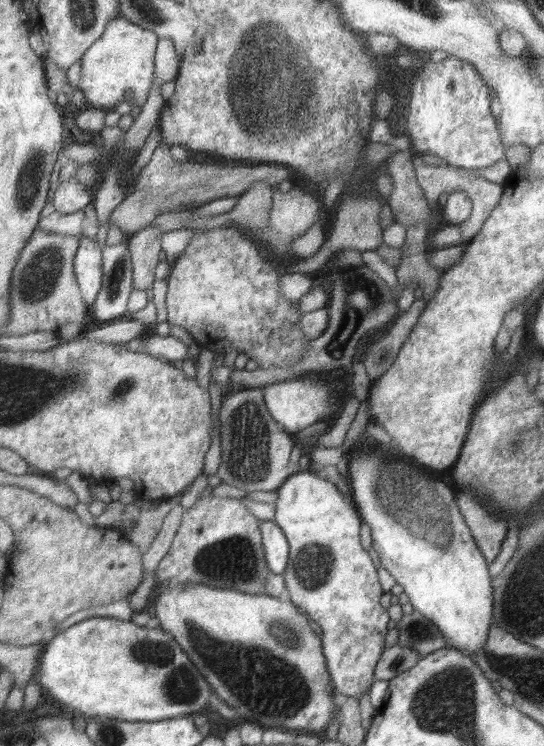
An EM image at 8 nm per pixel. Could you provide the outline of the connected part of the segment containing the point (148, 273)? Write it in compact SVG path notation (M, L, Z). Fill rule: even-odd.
M148 226L140 233L130 237L130 249L133 251L136 290L148 290L156 284L156 276L158 276L158 264L162 261L164 246L162 246L162 238L164 238L166 230L158 228L158 226Z

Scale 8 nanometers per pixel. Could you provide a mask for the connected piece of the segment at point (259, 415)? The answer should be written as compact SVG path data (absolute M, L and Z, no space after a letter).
M260 388L238 394L234 391L234 396L222 404L220 421L222 462L218 476L223 482L235 486L240 492L280 490L294 473L292 452L298 444L297 437L272 415L266 401L266 391Z

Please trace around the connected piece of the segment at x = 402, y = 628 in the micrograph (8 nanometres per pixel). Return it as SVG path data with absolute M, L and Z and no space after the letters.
M418 610L408 615L404 614L396 627L399 632L396 644L418 651L420 658L430 652L450 646L436 624L420 614Z

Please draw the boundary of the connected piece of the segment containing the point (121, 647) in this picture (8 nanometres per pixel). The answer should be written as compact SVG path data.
M92 617L88 620L83 620L82 624L76 623L70 628L56 634L56 637L52 639L52 642L48 644L44 655L42 655L41 666L38 673L40 674L40 684L43 688L49 692L49 694L58 701L68 705L72 708L76 708L78 713L84 712L84 714L90 714L90 717L106 716L106 718L118 718L118 720L130 720L130 722L136 722L136 720L166 720L166 718L178 718L180 716L192 716L194 712L202 712L204 706L210 704L212 696L214 696L214 686L202 672L201 668L194 662L193 657L186 652L186 649L180 644L180 641L171 632L166 629L151 628L145 626L139 626L133 621L119 620L118 617Z

